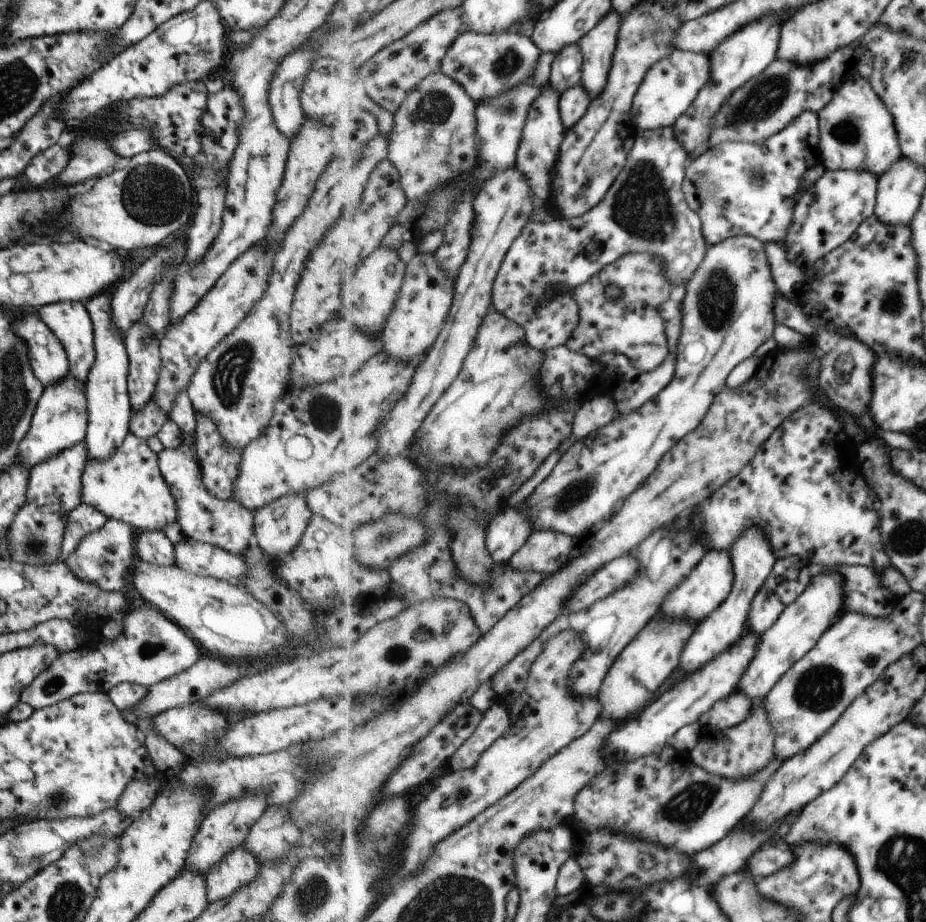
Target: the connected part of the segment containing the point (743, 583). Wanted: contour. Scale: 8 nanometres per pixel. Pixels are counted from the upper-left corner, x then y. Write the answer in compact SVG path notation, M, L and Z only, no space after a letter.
M747 528L743 532L739 542L735 542L735 546L731 548L731 556L735 558L734 588L727 600L719 605L718 609L714 610L713 614L699 626L699 630L695 632L695 638L691 638L691 646L687 646L687 650L683 650L681 668L685 674L699 670L697 666L707 664L711 658L715 658L718 654L722 654L728 648L736 645L740 638L747 633L747 621L752 600L764 580L770 575L778 559L767 536L757 528Z

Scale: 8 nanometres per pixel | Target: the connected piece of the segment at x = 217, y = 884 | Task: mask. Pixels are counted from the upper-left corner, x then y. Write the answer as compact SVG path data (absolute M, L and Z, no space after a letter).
M241 845L228 850L209 867L206 878L206 901L212 903L232 895L239 887L254 881L258 860Z

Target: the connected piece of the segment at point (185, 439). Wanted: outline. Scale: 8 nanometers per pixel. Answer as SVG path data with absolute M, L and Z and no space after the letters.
M186 389L172 402L168 410L168 418L181 431L181 443L175 449L162 449L156 454L156 463L162 479L168 486L170 495L176 506L176 522L184 536L212 544L230 554L241 554L253 539L252 512L235 500L220 501L210 495L200 481L199 465L192 448L192 430L195 426L194 410L191 406Z

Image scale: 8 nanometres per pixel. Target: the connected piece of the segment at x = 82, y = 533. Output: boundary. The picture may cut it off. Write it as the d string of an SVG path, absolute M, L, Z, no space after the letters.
M82 502L70 510L61 539L60 554L53 563L63 563L68 554L76 547L77 542L94 530L99 530L106 520L103 513Z

